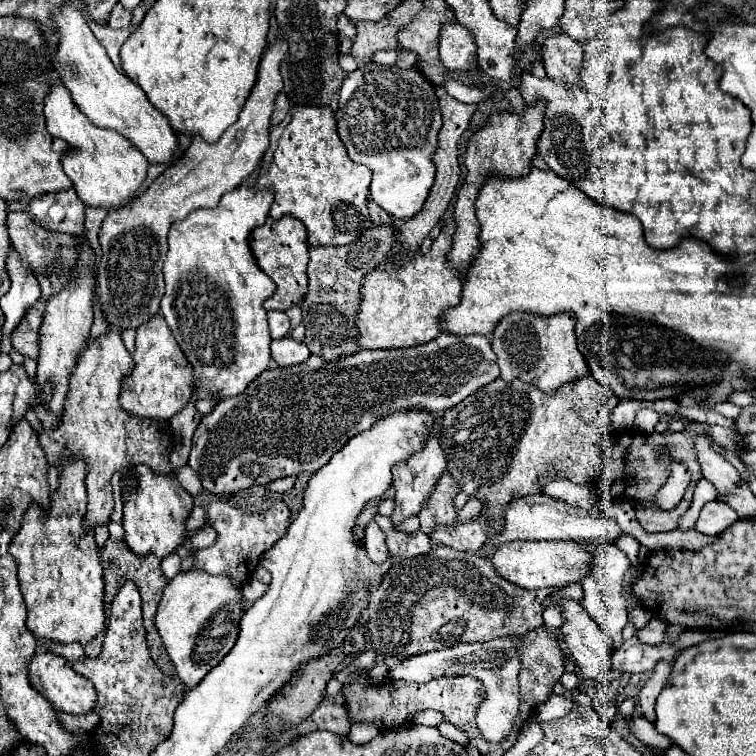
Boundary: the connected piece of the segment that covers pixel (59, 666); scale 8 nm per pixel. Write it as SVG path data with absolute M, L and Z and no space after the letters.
M51 651L45 653L35 653L33 659L29 661L29 683L33 689L37 689L57 711L65 711L65 713L89 713L95 705L95 689L93 685L81 677L79 673L75 673L71 669L71 663L65 657L59 657Z

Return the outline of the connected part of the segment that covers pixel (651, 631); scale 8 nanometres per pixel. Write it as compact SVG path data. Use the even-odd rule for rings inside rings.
M653 617L651 621L649 621L649 625L645 627L645 629L639 629L639 631L635 631L635 635L637 635L637 639L641 641L641 643L648 645L658 645L663 641L663 637L665 637L665 631L667 631L667 625L665 625L665 621L657 621L657 617Z

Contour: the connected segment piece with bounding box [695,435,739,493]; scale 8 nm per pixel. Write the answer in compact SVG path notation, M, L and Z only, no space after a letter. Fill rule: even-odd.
M697 435L695 437L695 451L697 451L699 465L703 469L703 477L707 477L717 487L719 493L727 493L739 481L739 473L709 443L711 441L709 441L707 435Z

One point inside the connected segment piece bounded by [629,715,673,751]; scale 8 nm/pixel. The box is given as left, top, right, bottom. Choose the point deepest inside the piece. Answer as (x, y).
(644, 731)

